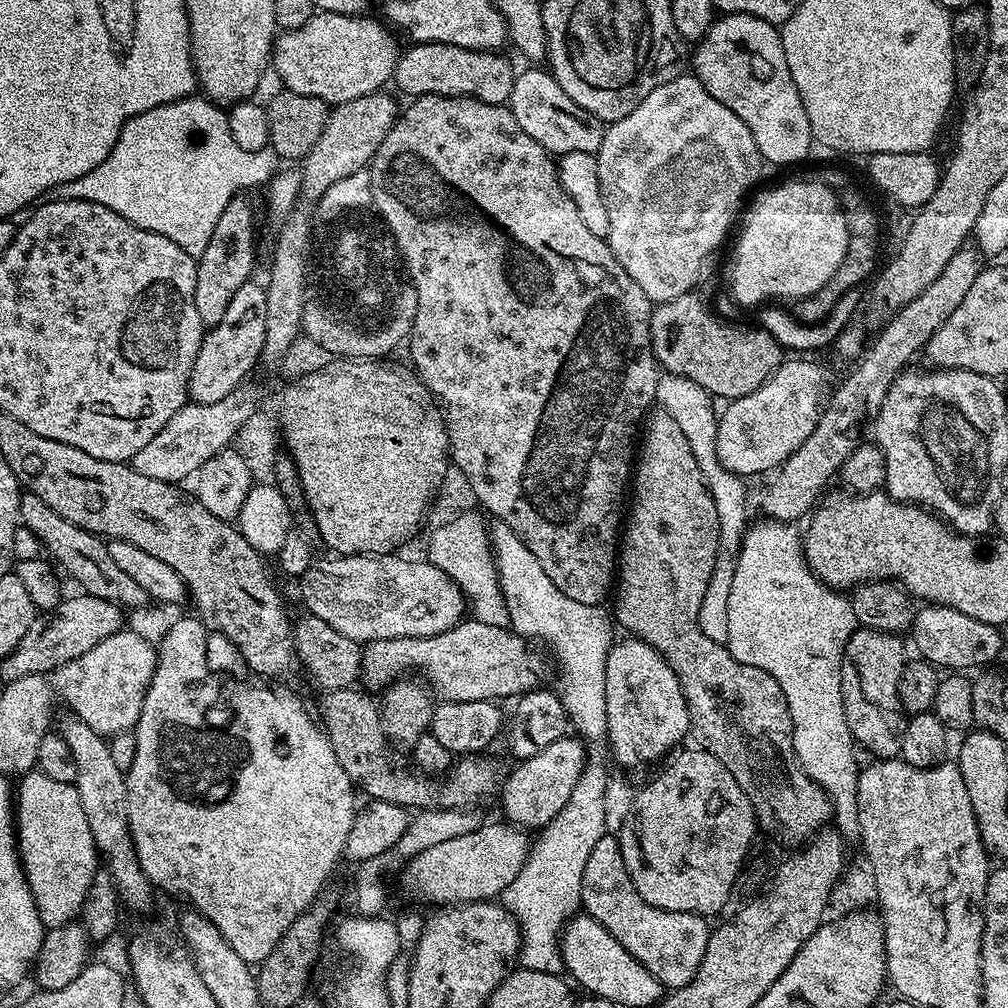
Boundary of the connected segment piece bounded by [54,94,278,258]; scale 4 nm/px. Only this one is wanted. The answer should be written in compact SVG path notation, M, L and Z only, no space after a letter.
M193 94L185 100L154 106L154 110L131 116L122 126L122 134L118 134L118 142L114 142L114 150L110 150L107 158L94 166L90 174L56 185L54 196L57 200L98 202L98 206L122 214L122 218L134 226L170 238L170 242L182 246L186 254L198 258L202 250L206 250L210 234L214 234L214 226L218 218L222 218L222 210L226 210L226 202L241 190L248 190L244 188L267 185L277 171L278 157L272 147L242 150L242 146L234 142L234 134L230 134L225 109Z

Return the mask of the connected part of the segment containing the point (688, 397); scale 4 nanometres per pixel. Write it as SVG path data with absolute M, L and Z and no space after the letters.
M664 374L661 375L658 382L655 403L663 412L670 414L670 418L674 418L674 422L678 422L682 434L686 434L686 442L690 442L690 450L694 450L694 458L698 458L698 466L702 470L706 486L714 498L714 510L724 508L724 516L740 516L740 507L746 503L745 481L720 464L716 453L718 408L712 405L715 404L714 397L706 390L702 390L702 386L698 386L698 382L690 382L690 378Z

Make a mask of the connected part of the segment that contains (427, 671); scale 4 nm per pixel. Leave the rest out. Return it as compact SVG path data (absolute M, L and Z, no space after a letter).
M465 618L442 634L365 643L360 680L365 689L384 690L394 681L415 673L412 671L417 668L429 689L441 701L449 704L479 700L501 702L507 696L519 698L525 692L541 687L540 660L528 648L531 648L529 641L508 628L486 626L481 620Z

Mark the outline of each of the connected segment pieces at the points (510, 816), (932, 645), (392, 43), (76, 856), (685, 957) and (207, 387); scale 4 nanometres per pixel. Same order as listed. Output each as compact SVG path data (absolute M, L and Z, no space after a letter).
M566 734L558 738L558 742L553 742L551 746L546 746L539 754L534 754L527 762L517 763L516 769L512 773L507 773L506 779L502 784L502 797L504 796L504 816L503 819L519 827L538 830L549 824L557 814L570 802L570 794L574 791L574 786L582 778L582 770L586 763L586 745L583 740L575 735Z
M929 604L921 609L913 615L910 629L910 637L920 651L917 652L919 659L928 660L941 670L980 670L995 665L992 663L1000 656L1001 629L997 625L978 622L978 618L970 618L970 614L962 614L962 610L941 604Z
M317 11L302 26L281 31L274 41L274 51L270 57L271 67L280 76L281 85L294 94L322 98L322 102L330 106L379 93L383 89L380 87L395 77L402 48L396 45L397 37L391 27L385 26L379 19L364 19L368 18L360 14L343 16L337 12Z
M39 770L27 773L19 784L14 823L20 863L28 875L38 914L45 929L73 923L81 915L84 899L98 871L96 843L90 834L90 822L86 822L86 810L82 810L82 798L78 798L75 784L54 782L54 778Z
M605 834L594 845L586 870L582 870L580 902L583 911L595 918L634 959L642 962L650 974L669 985L672 983L673 989L686 986L698 974L710 935L709 921L689 912L658 910L658 906L647 904L642 894L634 890L615 835Z
M263 283L243 284L230 298L230 306L222 322L211 325L204 333L194 366L188 379L188 394L193 404L218 402L234 389L241 387L248 371L261 359L263 339L266 338L266 292Z

